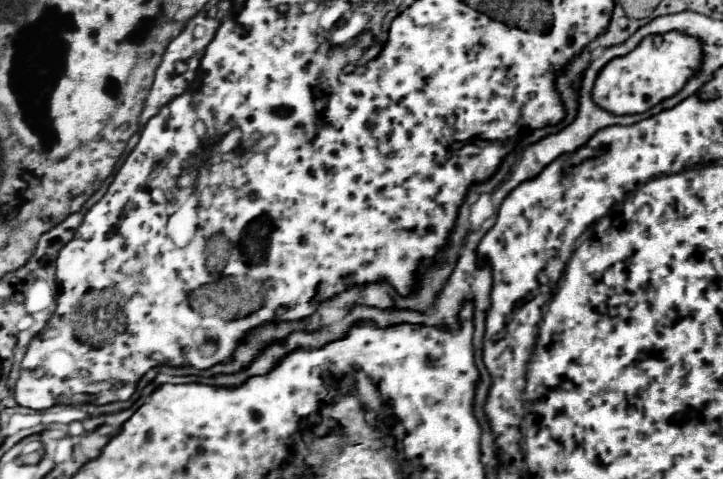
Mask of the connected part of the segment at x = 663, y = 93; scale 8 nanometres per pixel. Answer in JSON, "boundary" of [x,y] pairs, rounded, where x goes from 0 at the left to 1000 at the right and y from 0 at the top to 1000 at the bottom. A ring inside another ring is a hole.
{"boundary":[[[943,65],[899,73],[882,94],[882,102],[877,102],[866,119],[844,127],[830,148],[819,203],[833,228],[852,240],[891,236],[905,219],[910,219],[913,211],[943,190],[952,165],[957,165],[968,148],[971,123],[974,123],[974,94],[963,77],[954,77]]]}

